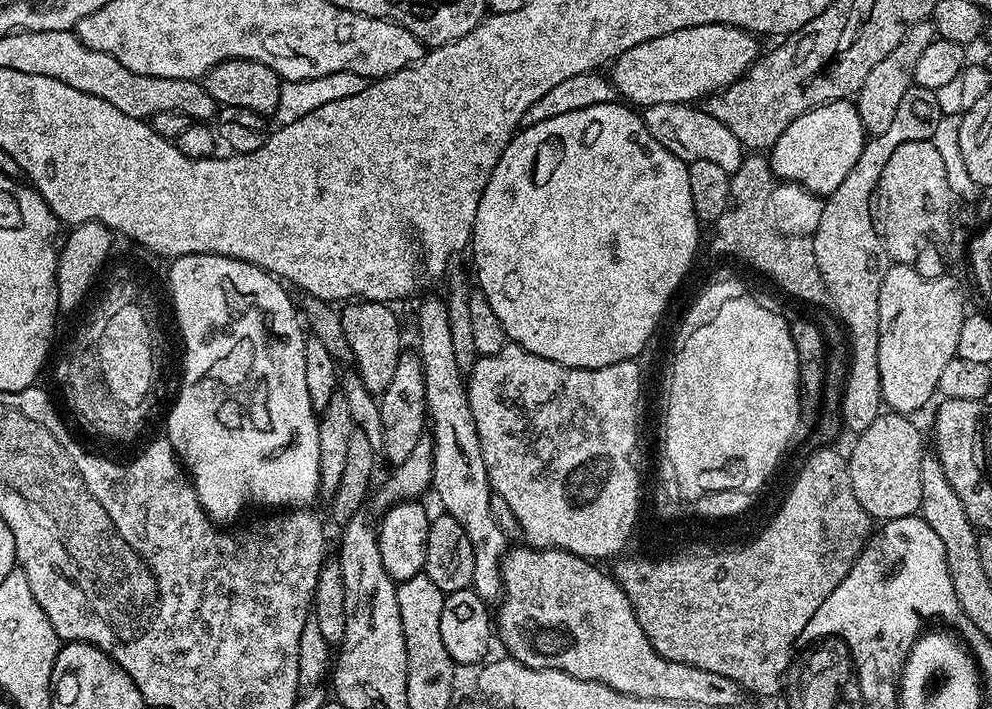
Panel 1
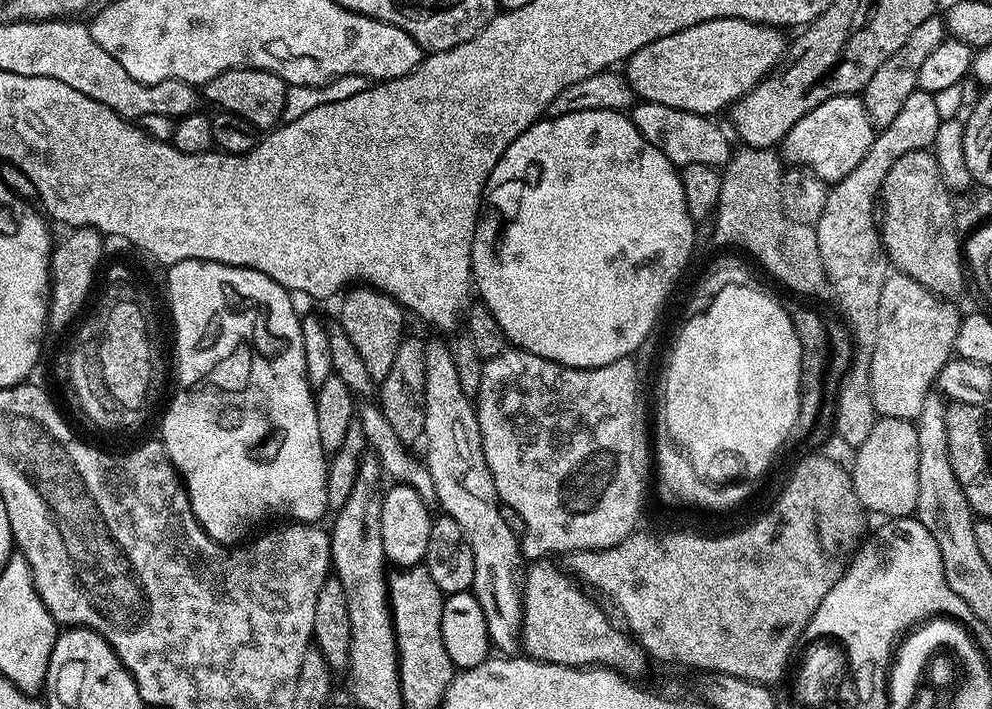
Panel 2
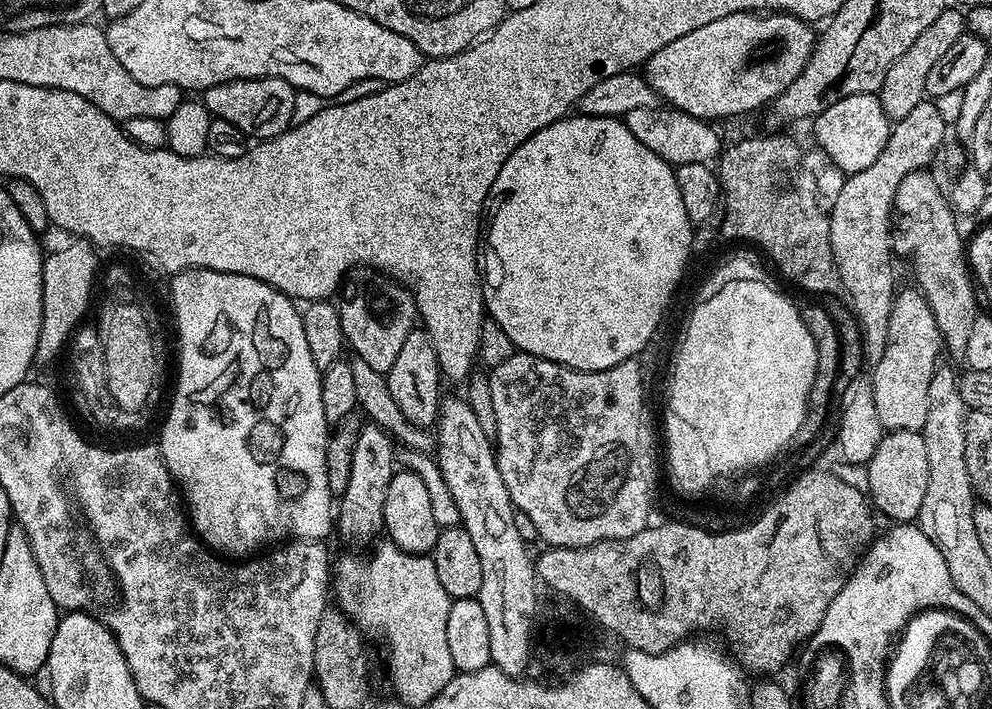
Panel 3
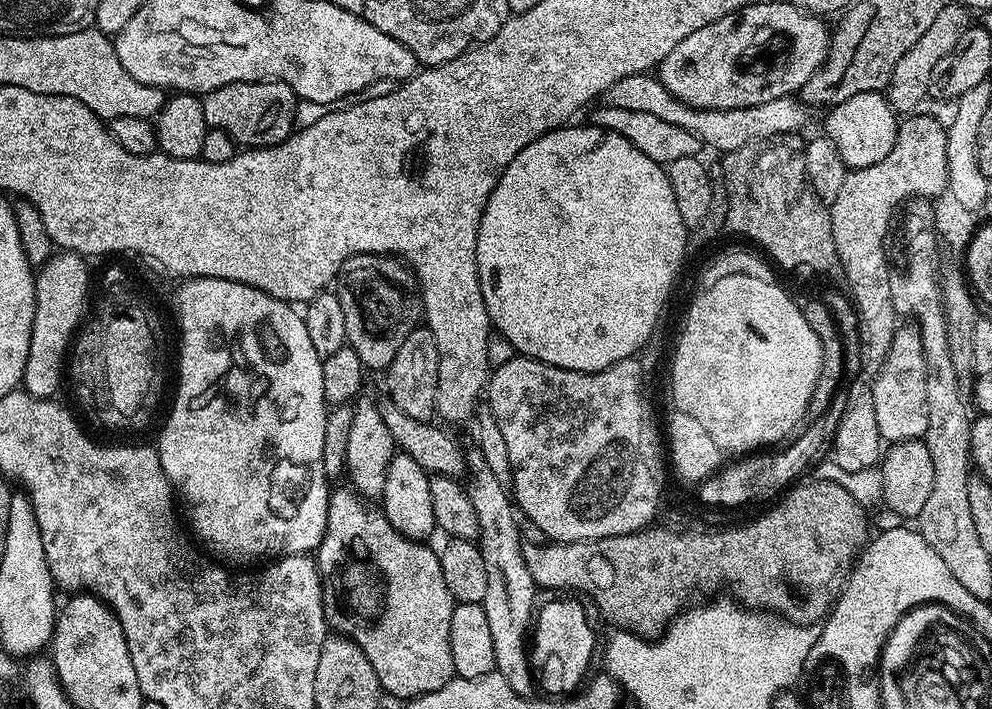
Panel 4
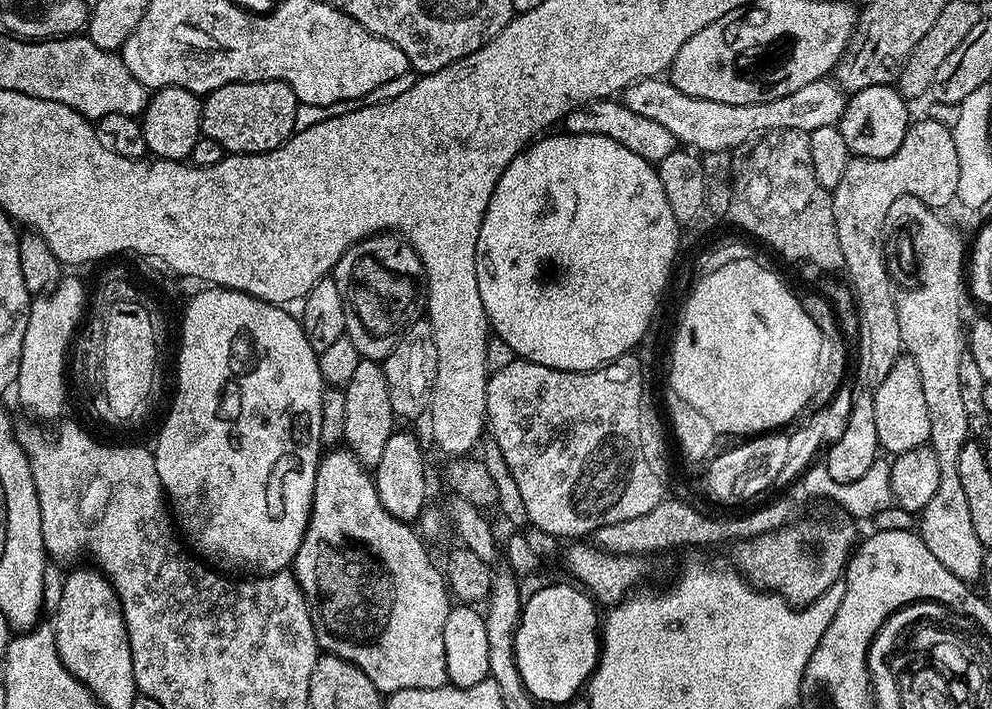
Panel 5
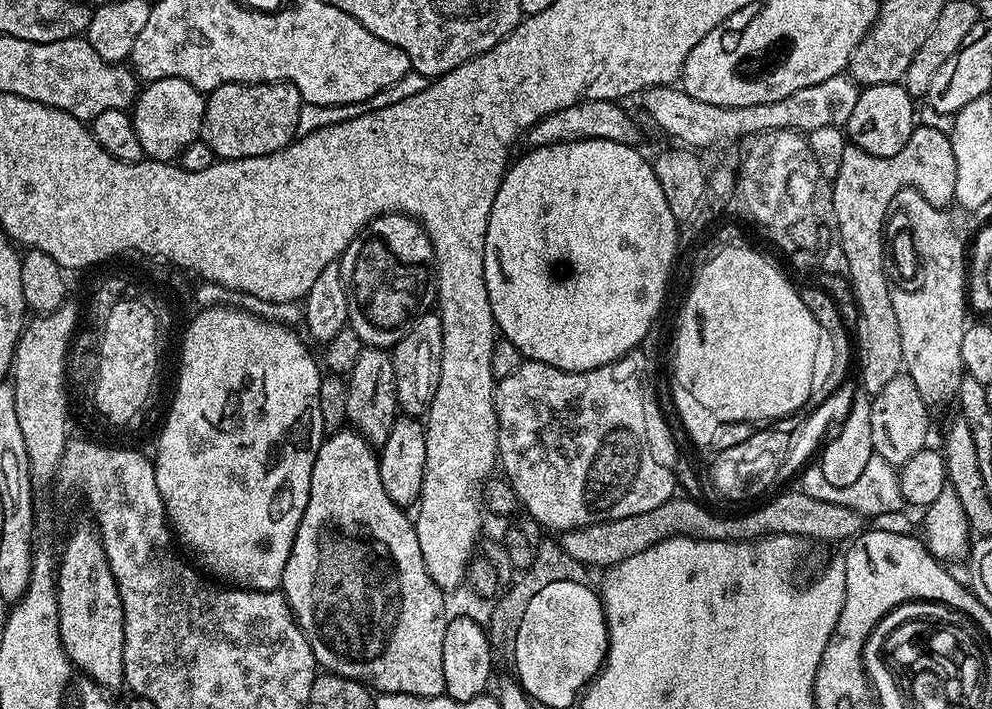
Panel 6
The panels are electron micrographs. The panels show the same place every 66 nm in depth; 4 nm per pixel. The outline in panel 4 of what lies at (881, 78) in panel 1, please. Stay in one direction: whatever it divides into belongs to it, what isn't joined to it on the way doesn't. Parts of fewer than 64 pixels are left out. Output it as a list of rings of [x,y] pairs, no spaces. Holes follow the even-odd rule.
[[[945,2],[942,10],[938,10],[938,15],[934,17],[934,22],[926,29],[926,34],[922,34],[922,38],[918,38],[918,42],[914,42],[914,46],[910,46],[910,50],[906,50],[902,58],[898,58],[898,66],[894,66],[886,89],[890,106],[896,113],[915,113],[919,109],[916,107],[920,103],[921,105],[925,103],[930,86],[930,74],[934,74],[934,66],[938,66],[938,62],[942,62],[942,58],[946,58],[946,54],[954,50],[958,38],[966,34],[970,26],[968,16],[970,16],[969,9],[965,8],[963,3]]]

